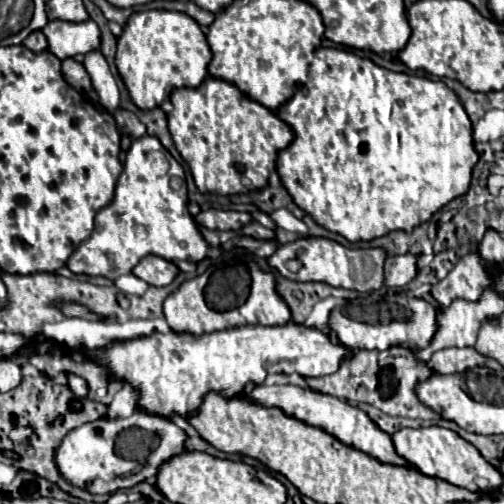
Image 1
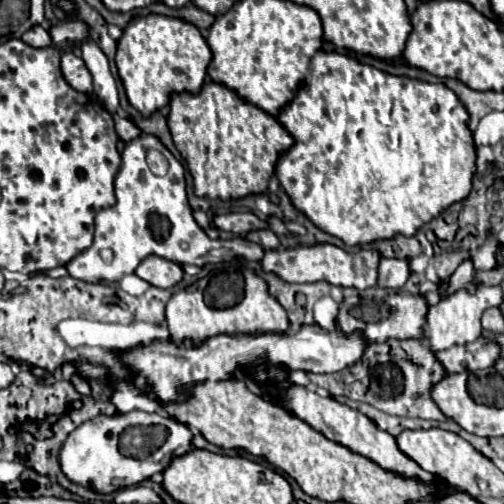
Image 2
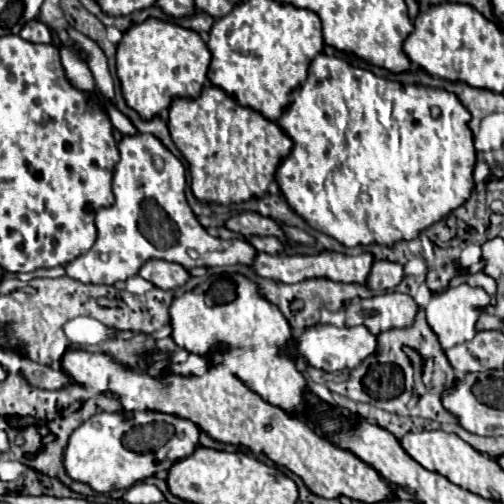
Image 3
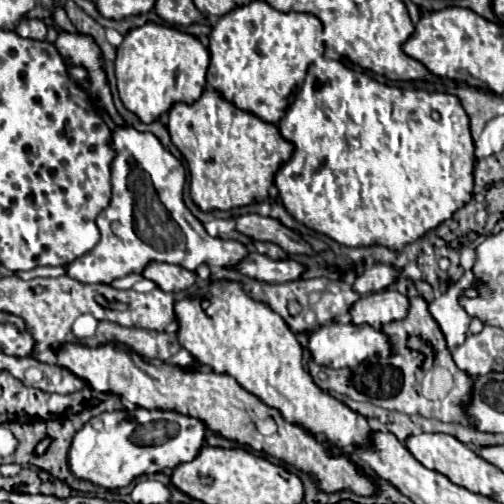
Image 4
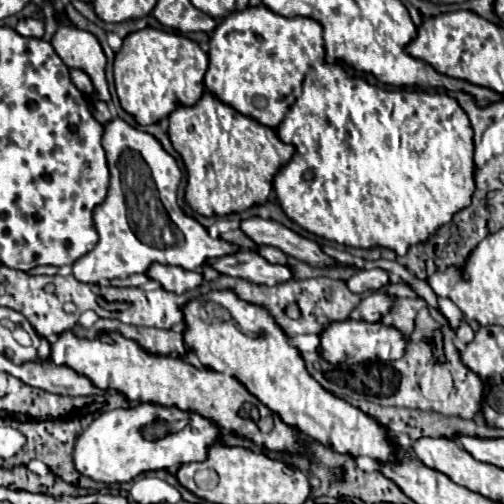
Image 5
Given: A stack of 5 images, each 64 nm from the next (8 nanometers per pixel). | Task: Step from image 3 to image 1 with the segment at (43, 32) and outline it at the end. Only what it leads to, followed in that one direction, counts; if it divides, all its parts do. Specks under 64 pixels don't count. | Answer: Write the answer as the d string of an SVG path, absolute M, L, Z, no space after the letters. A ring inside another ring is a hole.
M32 32L32 36L28 36L24 40L24 46L34 50L34 52L42 52L48 48L48 40L44 40L44 34L42 32Z

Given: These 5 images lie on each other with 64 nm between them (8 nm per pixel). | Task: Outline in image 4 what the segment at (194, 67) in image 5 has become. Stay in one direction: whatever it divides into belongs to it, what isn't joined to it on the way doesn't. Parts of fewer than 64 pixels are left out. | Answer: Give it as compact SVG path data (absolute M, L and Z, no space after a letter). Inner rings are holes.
M148 22L142 28L130 30L118 48L116 80L120 100L124 108L140 118L140 122L152 124L152 120L158 120L164 112L172 108L172 104L192 104L200 98L206 86L208 64L210 54L198 38L172 26Z

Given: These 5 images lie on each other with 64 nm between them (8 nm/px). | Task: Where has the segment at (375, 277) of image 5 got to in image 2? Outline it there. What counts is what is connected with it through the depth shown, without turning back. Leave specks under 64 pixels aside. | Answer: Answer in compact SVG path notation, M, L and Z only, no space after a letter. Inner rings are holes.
M380 258L380 268L378 268L378 288L400 288L410 276L408 260L398 260L398 258Z

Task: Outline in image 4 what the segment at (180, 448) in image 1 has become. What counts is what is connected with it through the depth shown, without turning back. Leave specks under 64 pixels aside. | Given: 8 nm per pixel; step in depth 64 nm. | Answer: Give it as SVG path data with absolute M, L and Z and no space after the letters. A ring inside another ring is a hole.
M134 408L132 412L102 412L76 432L70 446L70 470L76 478L114 490L128 486L142 474L172 472L178 464L194 460L204 446L204 438L206 426L202 420L174 410Z

